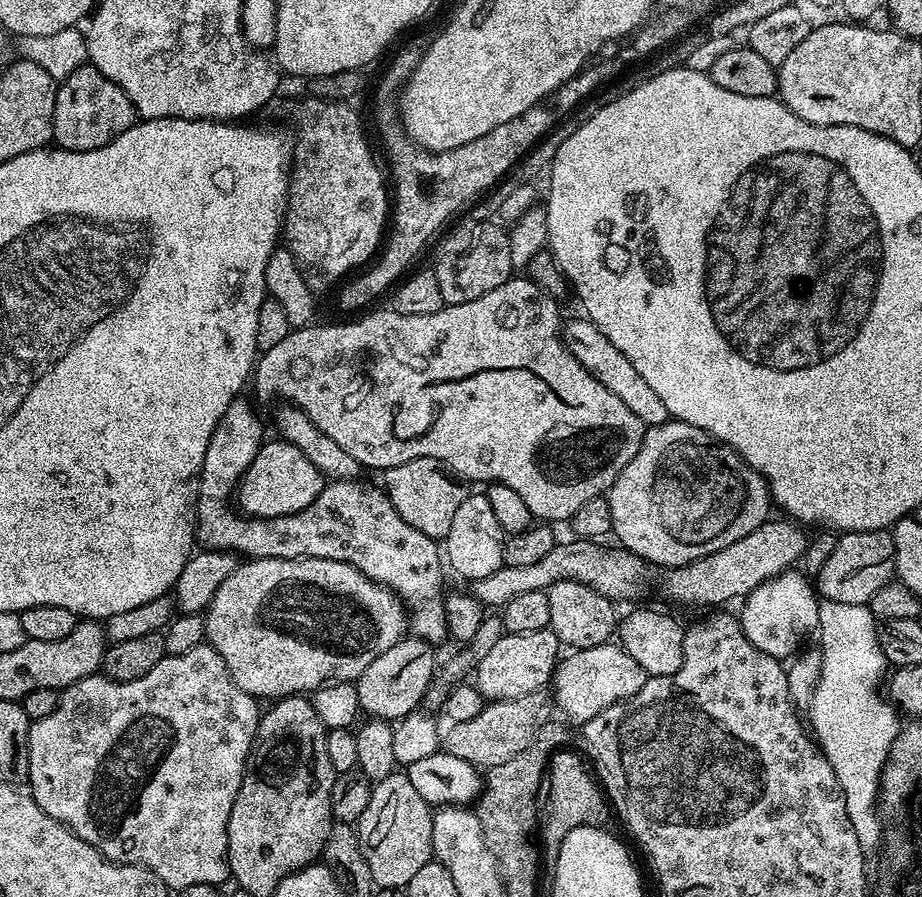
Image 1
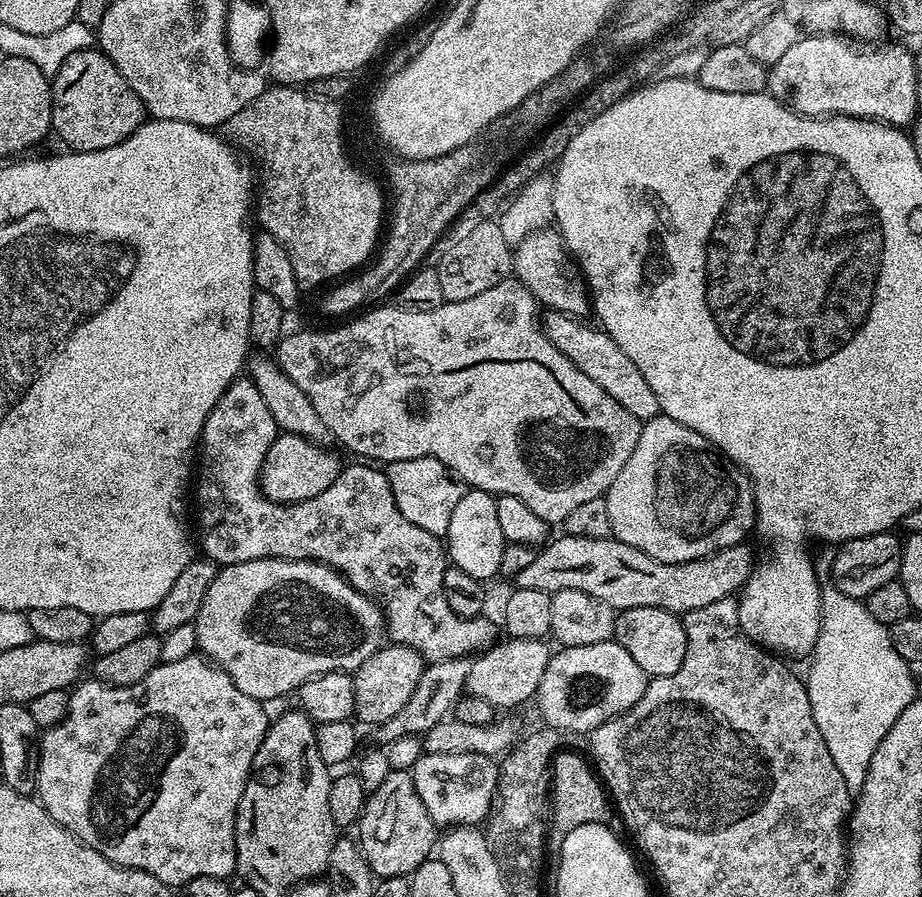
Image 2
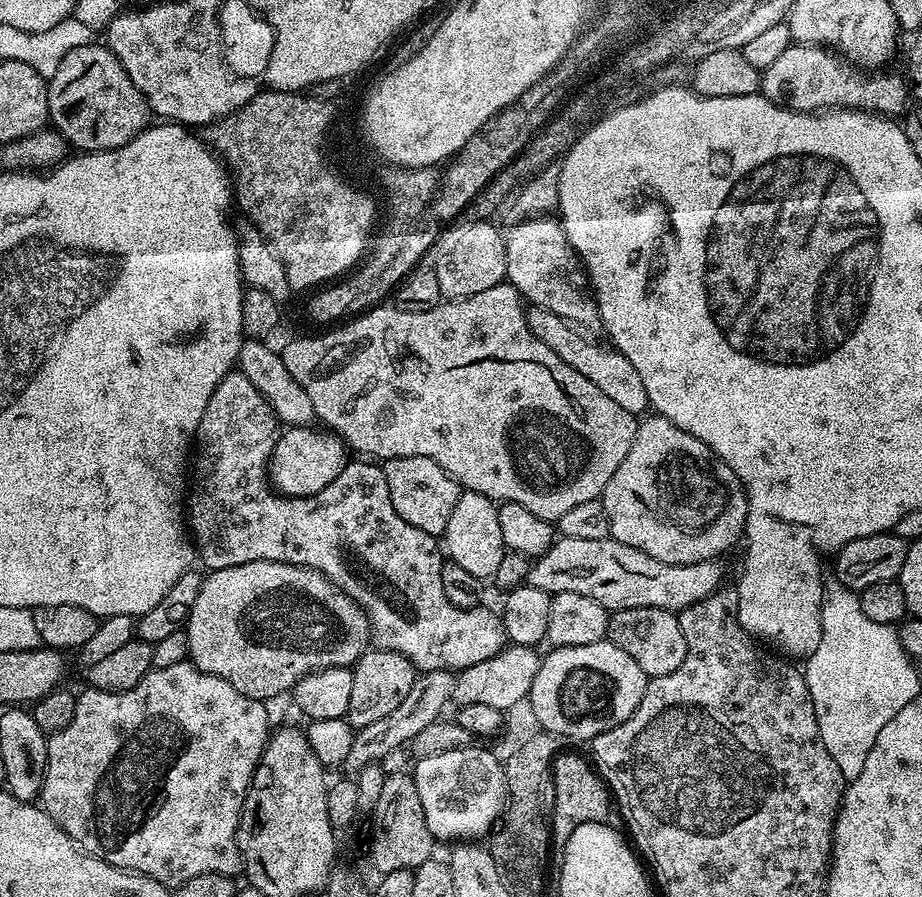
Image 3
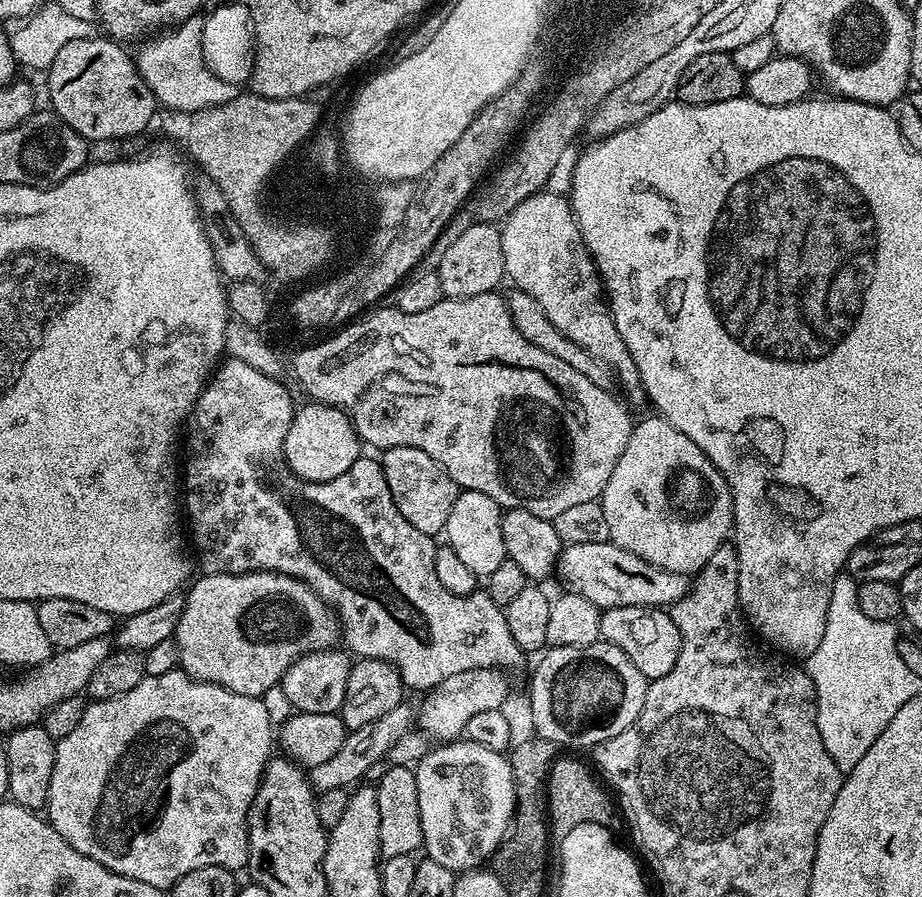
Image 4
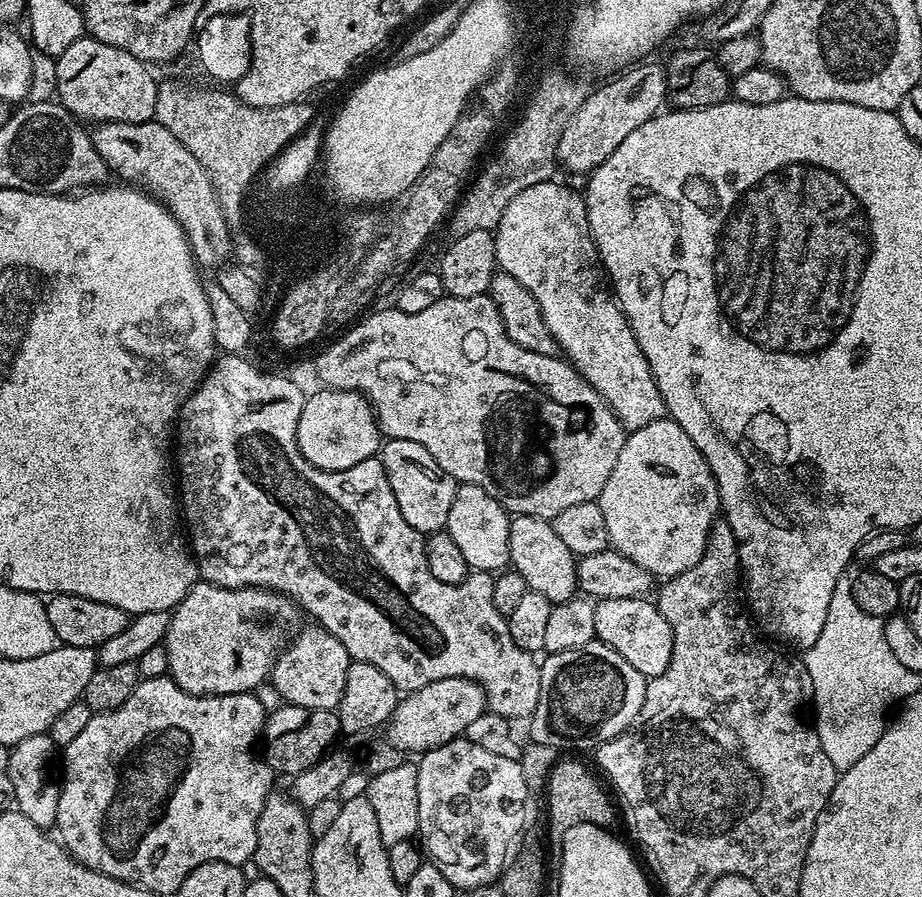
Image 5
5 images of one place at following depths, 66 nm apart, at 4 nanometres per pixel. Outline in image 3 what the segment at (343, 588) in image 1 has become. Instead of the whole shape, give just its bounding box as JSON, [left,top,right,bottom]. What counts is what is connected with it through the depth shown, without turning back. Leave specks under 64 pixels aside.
[186,560,370,702]

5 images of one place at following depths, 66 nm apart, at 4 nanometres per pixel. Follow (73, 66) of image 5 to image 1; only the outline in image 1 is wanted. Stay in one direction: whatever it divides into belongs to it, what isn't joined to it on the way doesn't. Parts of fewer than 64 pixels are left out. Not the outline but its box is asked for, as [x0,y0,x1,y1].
[52,66,137,152]

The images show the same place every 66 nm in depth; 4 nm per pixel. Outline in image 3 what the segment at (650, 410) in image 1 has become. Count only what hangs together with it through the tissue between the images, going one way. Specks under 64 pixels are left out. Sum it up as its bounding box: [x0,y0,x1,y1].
[526,304,649,417]

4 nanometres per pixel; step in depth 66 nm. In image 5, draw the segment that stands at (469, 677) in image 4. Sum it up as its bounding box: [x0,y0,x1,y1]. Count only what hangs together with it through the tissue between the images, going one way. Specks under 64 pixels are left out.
[386,678,485,754]

